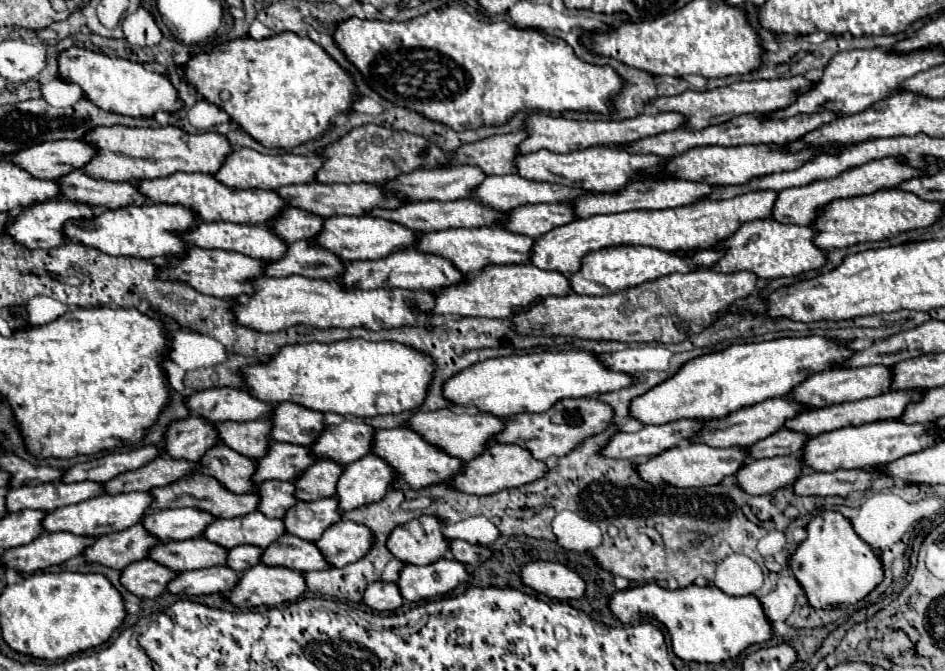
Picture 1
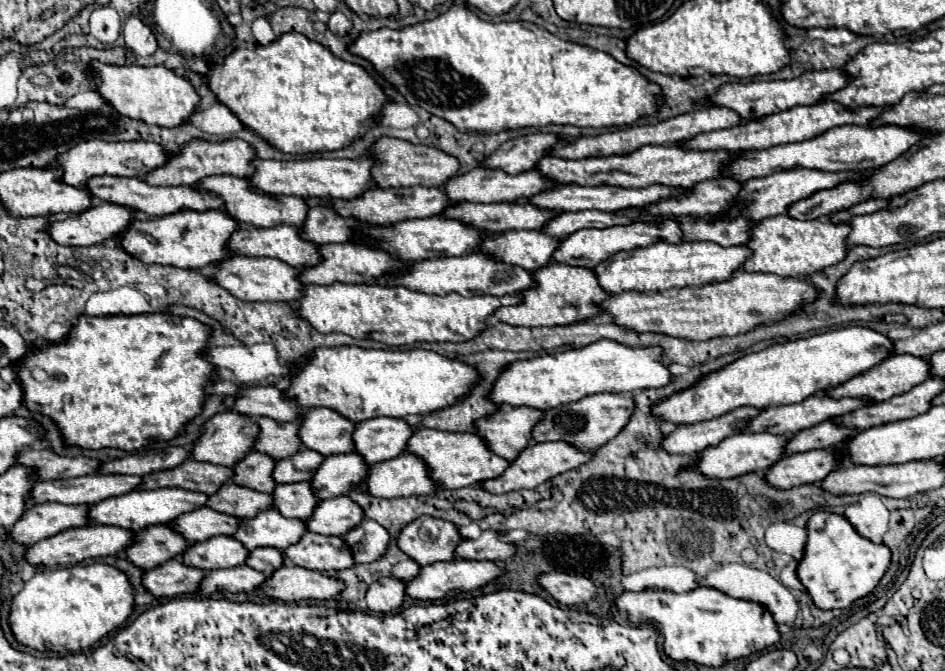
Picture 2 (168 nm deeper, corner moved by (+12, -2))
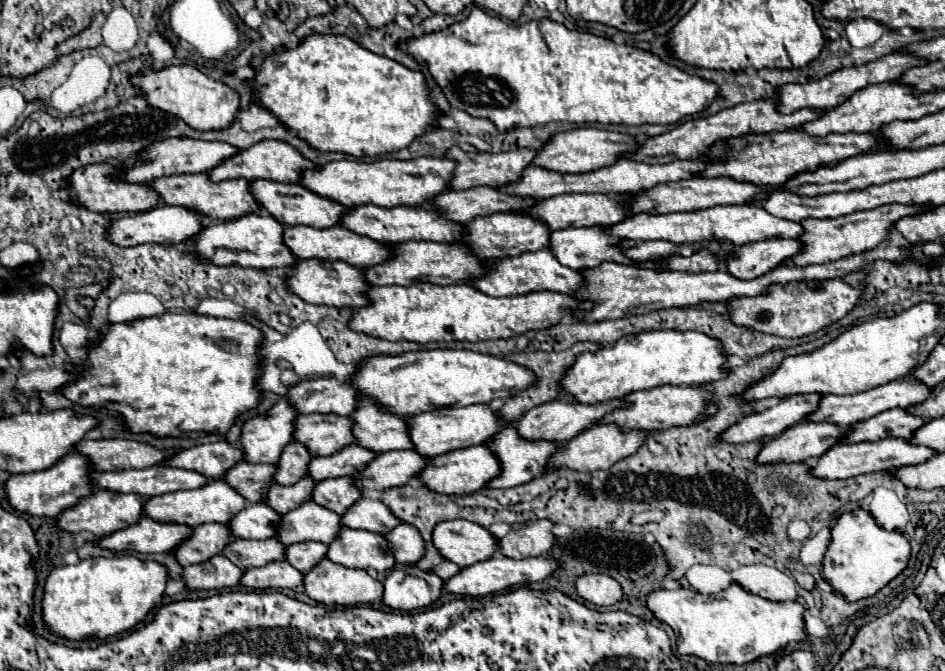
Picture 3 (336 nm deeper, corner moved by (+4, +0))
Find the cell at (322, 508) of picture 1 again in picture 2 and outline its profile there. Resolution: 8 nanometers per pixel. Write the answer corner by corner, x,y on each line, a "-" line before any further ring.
338,496
332,500
324,500
316,506
316,512
304,520
310,532
324,536
344,536
364,518
362,510
348,498

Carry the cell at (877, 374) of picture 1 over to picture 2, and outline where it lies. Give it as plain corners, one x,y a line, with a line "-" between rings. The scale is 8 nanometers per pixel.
900,354
900,356
892,356
892,360
884,360
884,364
876,364
872,372
864,372
864,376
856,376
856,380
848,380
848,384
840,384
840,388
832,388
832,392
824,392
824,394
832,396
834,400
840,400
844,396
856,396
870,402
882,402
896,394
908,392
912,386
924,380
928,380
928,360
910,354

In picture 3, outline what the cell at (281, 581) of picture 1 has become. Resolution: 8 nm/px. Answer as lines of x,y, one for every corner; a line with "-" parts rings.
324,558
320,564
316,564
304,578
304,588
306,594
326,606
354,606
354,604
372,604
382,600
384,586
380,580
372,578
366,570
360,568
346,568
336,562
330,562

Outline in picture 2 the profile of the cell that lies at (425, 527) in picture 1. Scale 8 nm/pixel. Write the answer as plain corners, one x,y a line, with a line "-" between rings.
420,516
406,524
396,538
398,548
420,566
454,560
454,548
460,542
456,526
448,520

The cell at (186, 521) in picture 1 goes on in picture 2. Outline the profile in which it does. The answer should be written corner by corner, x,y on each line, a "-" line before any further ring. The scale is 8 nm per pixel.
198,508
196,512
184,512
184,516
178,516
172,520
172,524
166,524
172,528
172,532
178,532
188,542
202,542
212,536
230,536
238,528
238,518
214,512
210,508

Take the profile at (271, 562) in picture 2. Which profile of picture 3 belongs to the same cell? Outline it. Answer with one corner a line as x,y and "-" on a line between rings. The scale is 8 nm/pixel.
300,542
286,548
286,560
300,572
308,572
328,552
328,544
322,542

